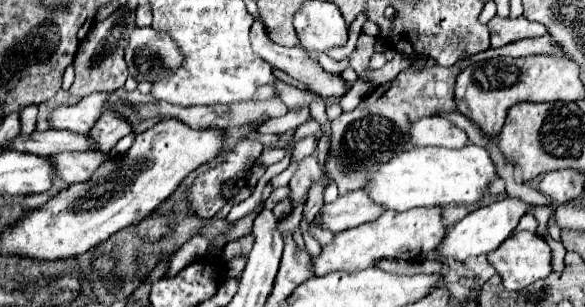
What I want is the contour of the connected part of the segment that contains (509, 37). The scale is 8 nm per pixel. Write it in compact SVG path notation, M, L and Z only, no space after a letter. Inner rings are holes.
M494 16L488 22L488 30L490 30L490 46L492 48L500 48L504 44L510 44L510 42L516 42L522 38L546 34L546 28L542 24L528 22L528 20L524 20L524 16L518 16L518 18Z

